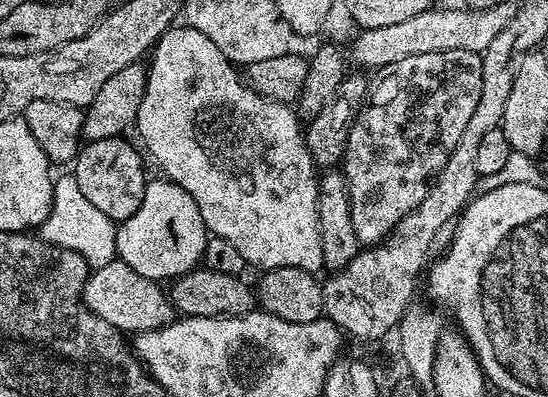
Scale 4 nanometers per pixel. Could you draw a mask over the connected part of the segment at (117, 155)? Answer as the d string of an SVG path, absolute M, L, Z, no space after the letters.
M107 137L103 141L86 142L77 152L71 167L71 173L75 181L79 181L79 190L83 192L83 197L87 197L87 201L91 201L95 209L99 209L117 225L131 217L135 209L139 209L147 182L146 160L142 152L136 146L133 148L125 139L127 138Z

